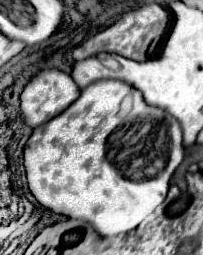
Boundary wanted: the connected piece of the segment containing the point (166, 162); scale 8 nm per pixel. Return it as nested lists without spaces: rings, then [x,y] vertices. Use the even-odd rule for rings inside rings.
[[[99,80],[83,88],[79,100],[61,112],[61,116],[35,128],[25,144],[23,156],[29,190],[43,208],[67,218],[85,220],[101,236],[117,236],[137,228],[165,200],[169,180],[183,162],[185,148],[181,144],[181,126],[171,114],[147,106],[135,88],[119,80]],[[125,98],[131,100],[129,108],[123,106]]]

